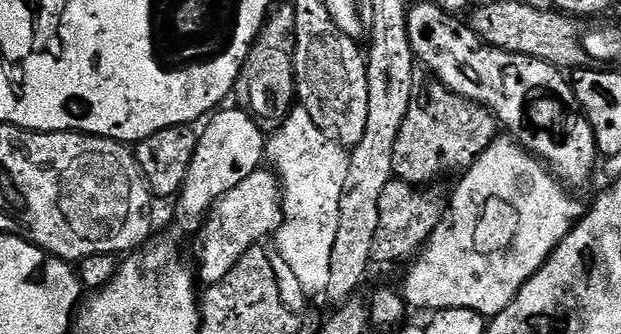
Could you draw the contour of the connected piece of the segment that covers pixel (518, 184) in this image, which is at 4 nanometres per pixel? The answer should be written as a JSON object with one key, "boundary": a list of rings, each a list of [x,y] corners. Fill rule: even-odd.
{"boundary":[[[496,138],[462,173],[463,181],[455,193],[450,193],[443,220],[414,257],[415,265],[408,270],[401,287],[402,299],[412,309],[464,308],[485,318],[498,316],[514,302],[527,279],[549,259],[584,215],[585,208],[536,157],[520,148],[514,139],[506,139]]]}

